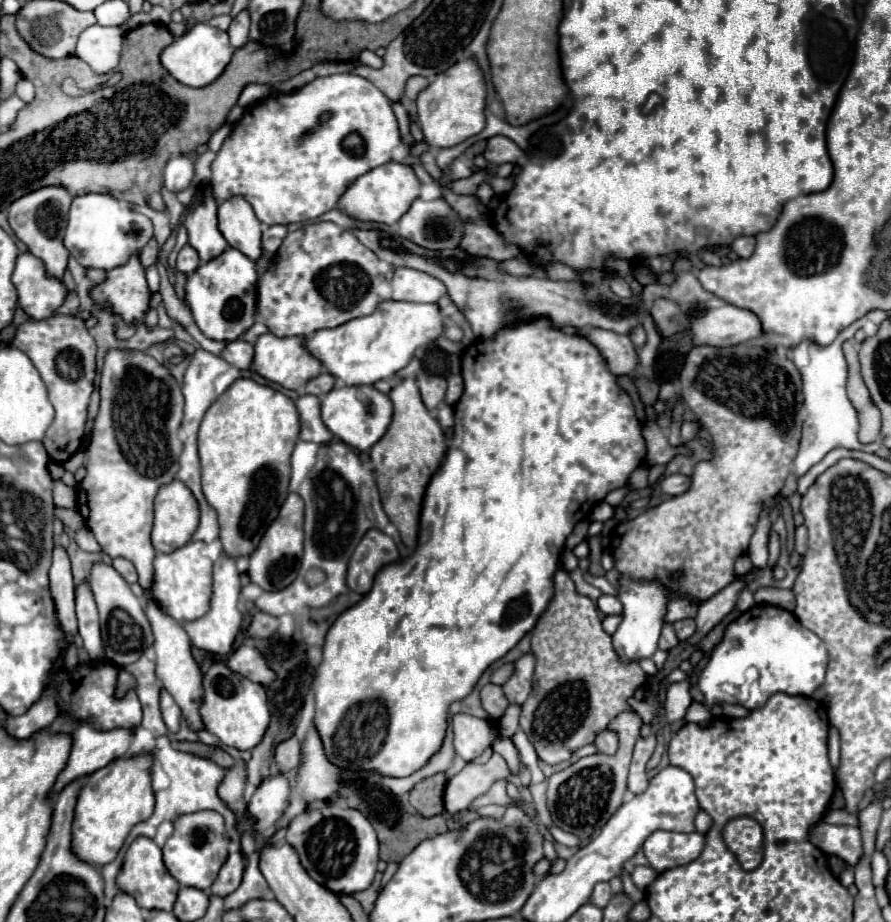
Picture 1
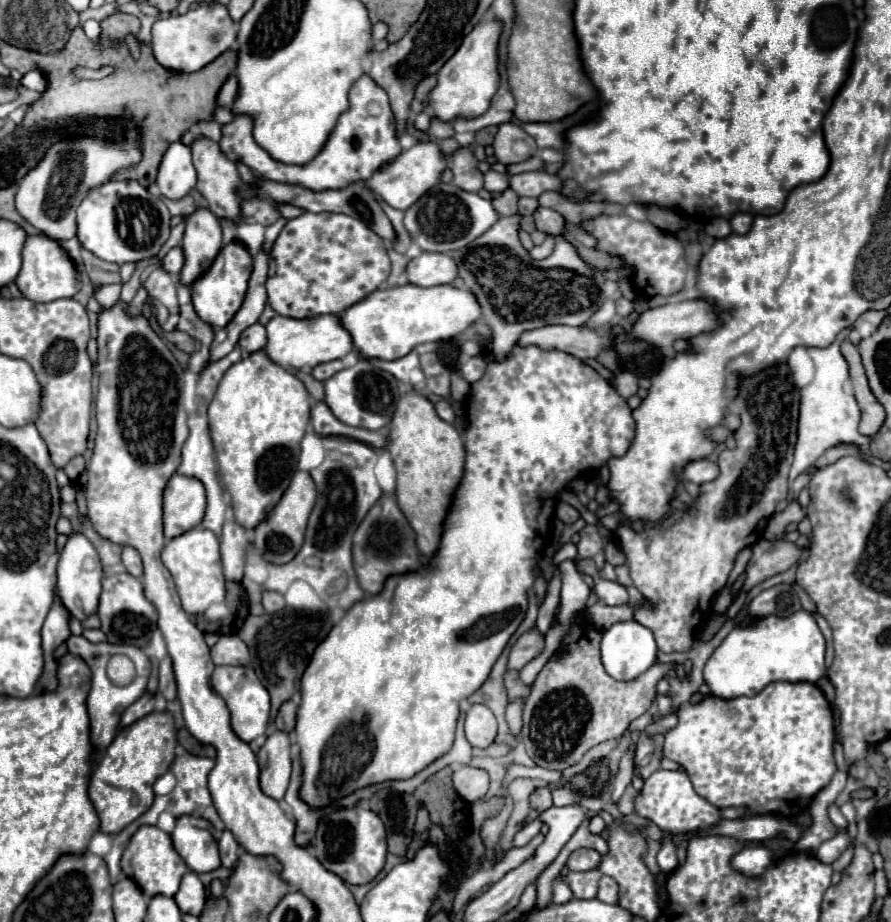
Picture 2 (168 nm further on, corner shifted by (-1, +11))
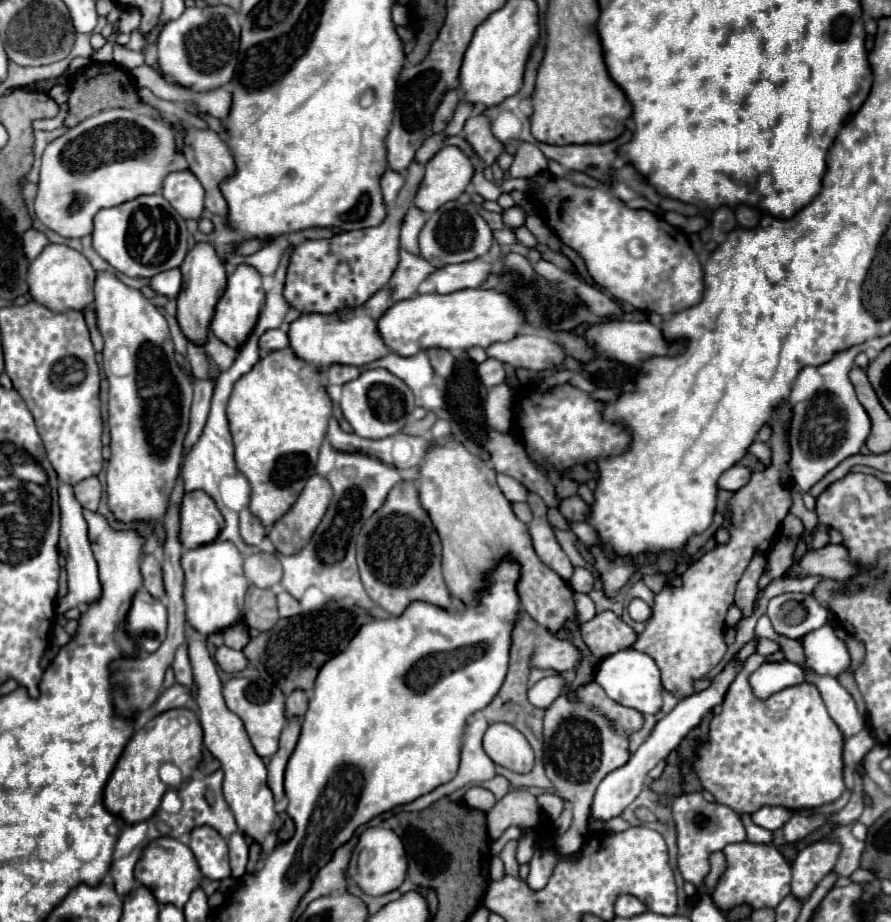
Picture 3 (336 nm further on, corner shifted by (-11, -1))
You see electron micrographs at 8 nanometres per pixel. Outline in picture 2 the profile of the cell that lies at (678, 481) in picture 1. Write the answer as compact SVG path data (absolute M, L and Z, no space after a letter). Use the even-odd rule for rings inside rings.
M698 460L698 462L692 462L692 464L686 466L684 478L690 480L690 482L696 482L696 484L704 484L704 482L714 480L718 472L720 470L718 470L716 462L712 462L712 460Z

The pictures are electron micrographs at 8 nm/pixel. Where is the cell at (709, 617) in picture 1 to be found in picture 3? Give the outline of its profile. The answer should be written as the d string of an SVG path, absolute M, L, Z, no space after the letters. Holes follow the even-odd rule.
M824 546L820 550L808 550L798 562L794 562L786 576L790 578L806 578L806 576L822 576L822 578L836 578L848 580L854 574L854 568L848 560L846 548L838 546Z

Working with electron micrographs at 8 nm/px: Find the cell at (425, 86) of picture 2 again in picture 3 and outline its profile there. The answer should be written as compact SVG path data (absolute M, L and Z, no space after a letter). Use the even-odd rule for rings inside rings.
M448 90L446 92L446 96L442 98L442 102L438 104L438 108L436 108L436 112L434 112L434 116L432 116L432 132L442 132L444 130L444 126L448 124L448 120L452 118L452 114L454 114L454 110L456 110L456 106L458 106L458 92L456 90Z

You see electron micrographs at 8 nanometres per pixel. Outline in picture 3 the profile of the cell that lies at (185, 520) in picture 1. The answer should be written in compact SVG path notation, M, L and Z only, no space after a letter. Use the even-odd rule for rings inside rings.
M202 490L184 494L180 502L180 544L186 550L212 542L222 526L224 518L208 494Z

